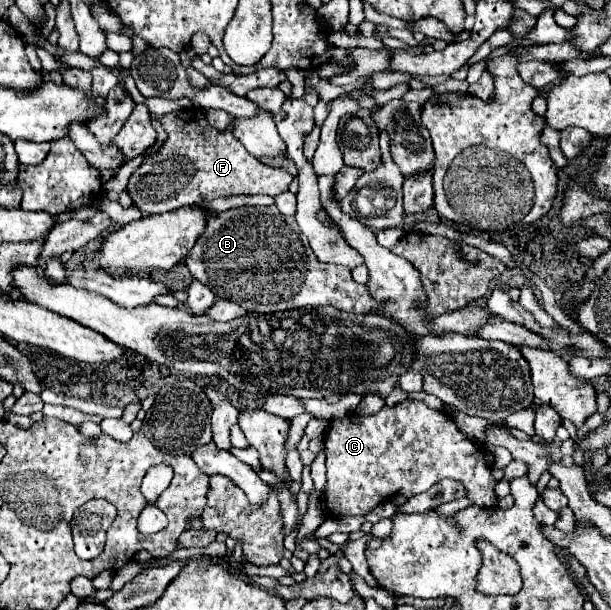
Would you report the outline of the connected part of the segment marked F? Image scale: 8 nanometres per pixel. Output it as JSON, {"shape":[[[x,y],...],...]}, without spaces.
{"shape":[[[199,108],[171,112],[161,118],[161,124],[169,132],[169,140],[159,152],[145,158],[145,162],[135,170],[127,184],[133,204],[143,214],[163,214],[219,196],[277,196],[285,192],[293,180],[291,174],[287,174],[283,168],[263,166],[255,156],[247,154],[243,144],[233,138],[231,128],[227,132],[217,132],[211,128],[205,112]]]}

